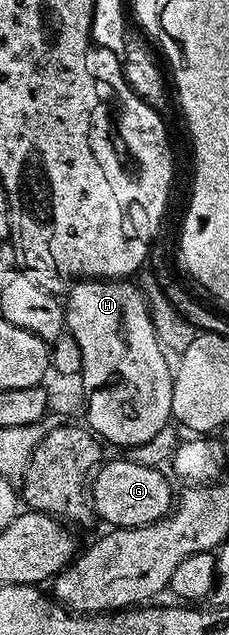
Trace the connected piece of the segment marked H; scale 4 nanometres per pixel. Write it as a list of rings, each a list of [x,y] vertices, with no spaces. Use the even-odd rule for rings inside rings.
[[[81,279],[71,286],[72,294],[64,305],[64,319],[67,332],[71,333],[74,339],[78,339],[78,347],[82,347],[82,367],[80,368],[81,379],[84,381],[84,395],[86,398],[86,414],[88,413],[87,428],[91,429],[101,442],[112,445],[144,445],[152,441],[164,428],[168,421],[173,420],[172,416],[172,378],[174,376],[173,366],[168,366],[166,350],[160,344],[159,337],[155,333],[154,323],[148,310],[148,300],[141,292],[140,287],[128,279],[118,281],[98,281],[95,279]]]

